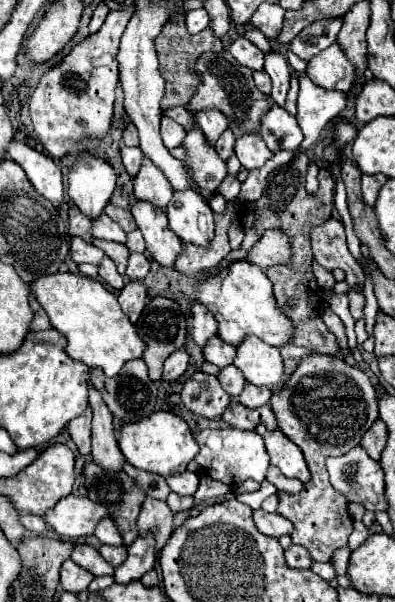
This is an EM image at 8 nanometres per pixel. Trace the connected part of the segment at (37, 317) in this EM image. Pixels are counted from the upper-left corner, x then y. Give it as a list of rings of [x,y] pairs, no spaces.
[[[34,297],[30,299],[30,307],[32,307],[32,311],[34,311],[34,319],[32,319],[32,323],[30,323],[30,331],[46,331],[46,329],[50,329],[52,325],[50,325],[50,321],[48,321],[48,315],[44,313],[42,305],[40,305]]]

